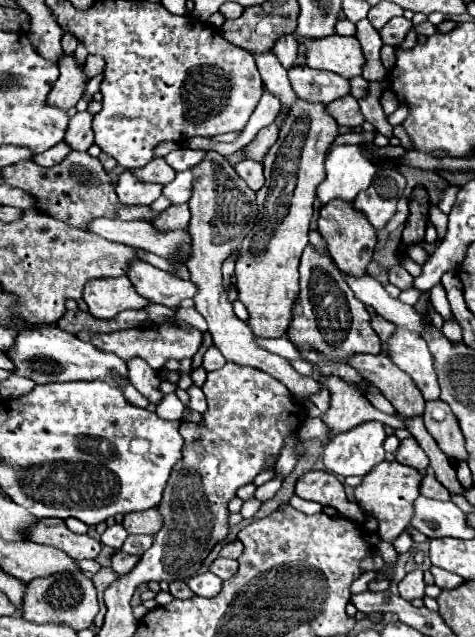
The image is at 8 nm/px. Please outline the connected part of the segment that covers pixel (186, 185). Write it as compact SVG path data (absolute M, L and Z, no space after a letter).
M190 170L178 172L172 182L164 184L162 194L170 200L170 204L184 204L184 202L188 202L190 192L192 192L192 180L194 180L194 176Z

